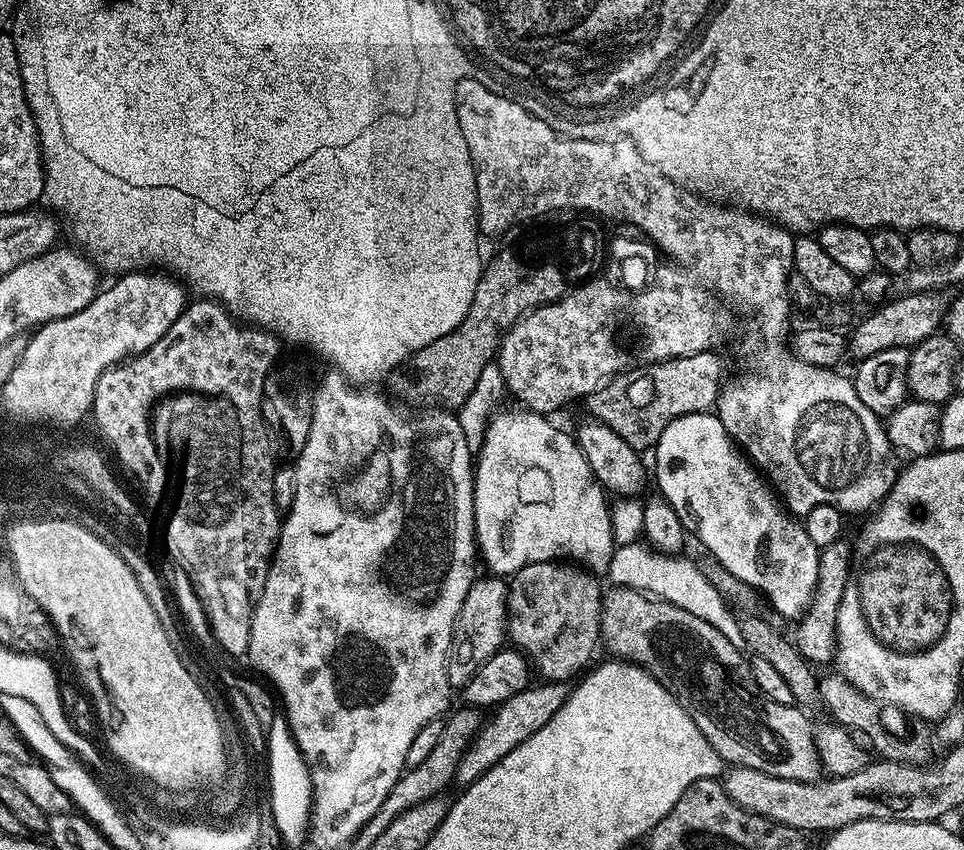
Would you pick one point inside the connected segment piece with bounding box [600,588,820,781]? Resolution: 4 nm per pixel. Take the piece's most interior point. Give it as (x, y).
(746, 727)

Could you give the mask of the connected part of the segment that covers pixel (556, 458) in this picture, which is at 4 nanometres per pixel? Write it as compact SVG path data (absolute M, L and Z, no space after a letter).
M531 410L493 415L487 422L484 445L474 460L472 505L476 546L488 563L487 571L501 578L511 577L528 564L575 562L593 574L607 573L614 543L610 500L597 482L575 439L551 424L547 415Z

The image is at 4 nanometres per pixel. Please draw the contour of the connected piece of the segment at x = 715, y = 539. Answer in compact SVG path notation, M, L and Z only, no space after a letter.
M711 411L691 412L670 422L666 430L662 430L654 455L659 495L665 496L670 506L674 506L685 533L692 535L693 532L704 543L705 550L734 579L757 588L768 604L776 600L770 606L773 613L782 616L785 612L808 612L804 600L813 599L816 583L820 581L821 549L810 542L803 523L789 515L767 479L728 435L719 415Z

